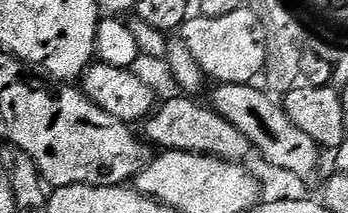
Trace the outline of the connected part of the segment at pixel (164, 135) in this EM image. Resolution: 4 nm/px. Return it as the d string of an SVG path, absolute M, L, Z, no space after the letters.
M183 94L176 95L176 97L176 100L167 100L164 104L162 101L145 121L146 139L152 145L155 143L156 149L168 152L196 152L198 156L216 156L218 160L230 160L232 162L246 161L246 156L252 155L253 149L245 138L245 134L241 134L241 130L237 130L237 126L233 126L225 118L221 118L221 114L216 112L214 108L206 103L203 103L204 105L198 104L195 101L198 99L188 98Z

